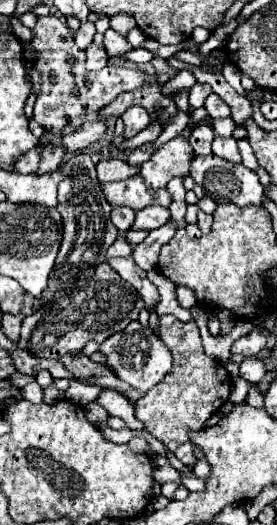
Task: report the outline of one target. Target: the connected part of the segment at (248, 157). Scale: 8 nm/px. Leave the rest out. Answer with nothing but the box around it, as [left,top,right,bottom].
[238,139,258,169]

